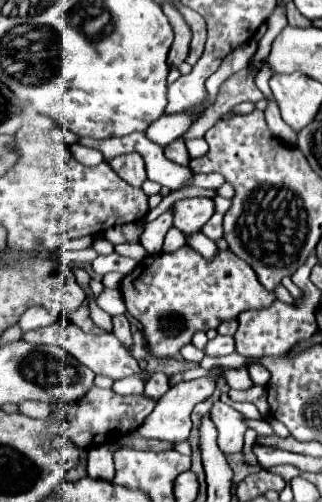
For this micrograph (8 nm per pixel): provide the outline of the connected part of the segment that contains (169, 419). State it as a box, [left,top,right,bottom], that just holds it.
[131,369,219,443]

